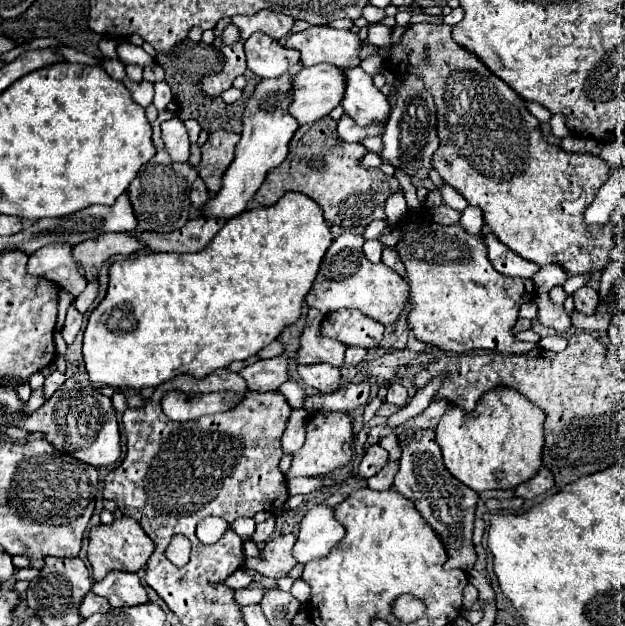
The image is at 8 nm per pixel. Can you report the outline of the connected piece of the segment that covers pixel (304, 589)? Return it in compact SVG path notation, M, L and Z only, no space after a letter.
M298 578L298 580L294 580L294 586L290 588L290 594L296 596L296 600L300 600L300 602L308 602L308 598L310 598L310 586L304 584L302 578Z

